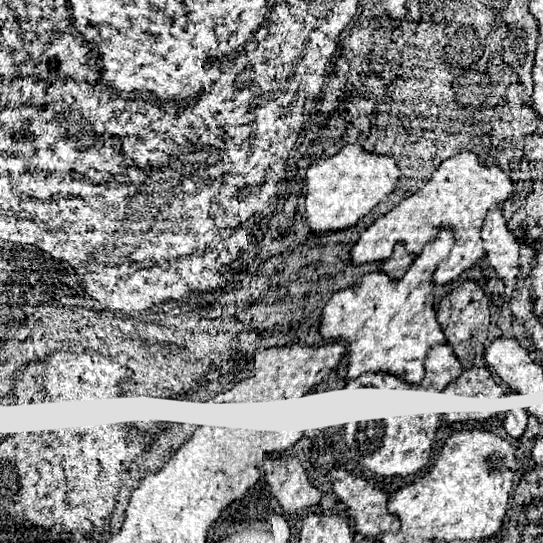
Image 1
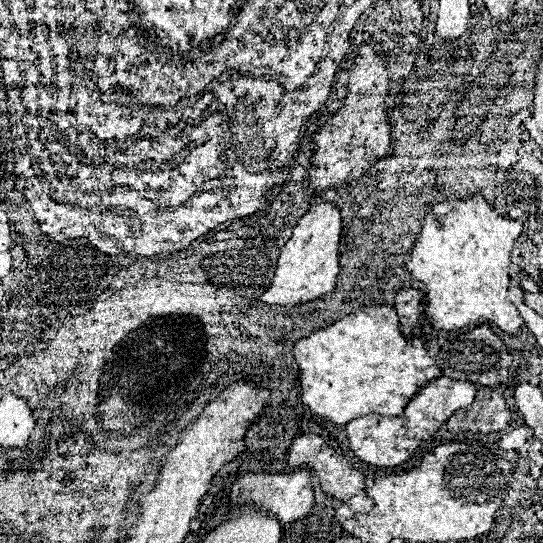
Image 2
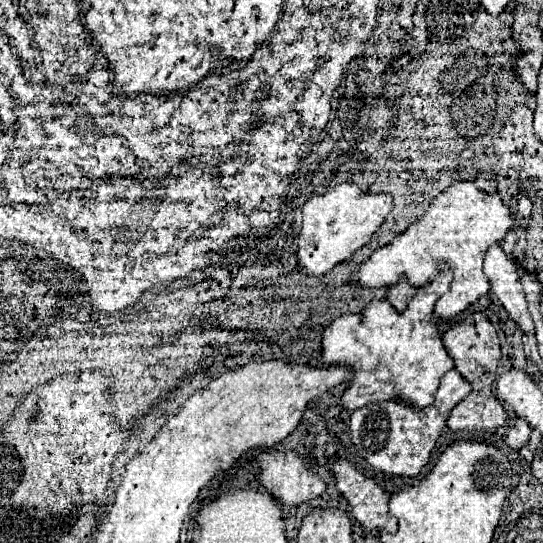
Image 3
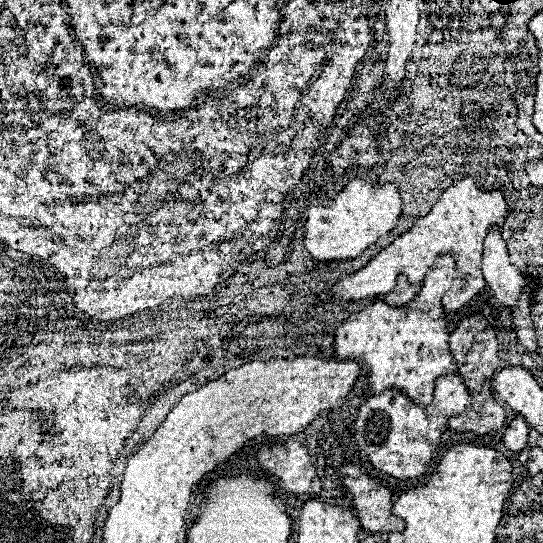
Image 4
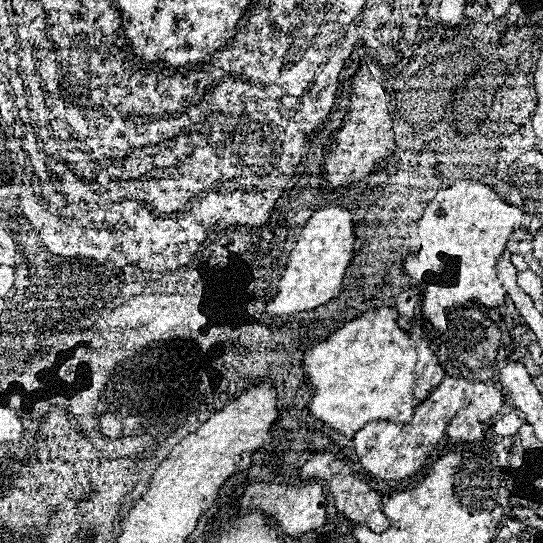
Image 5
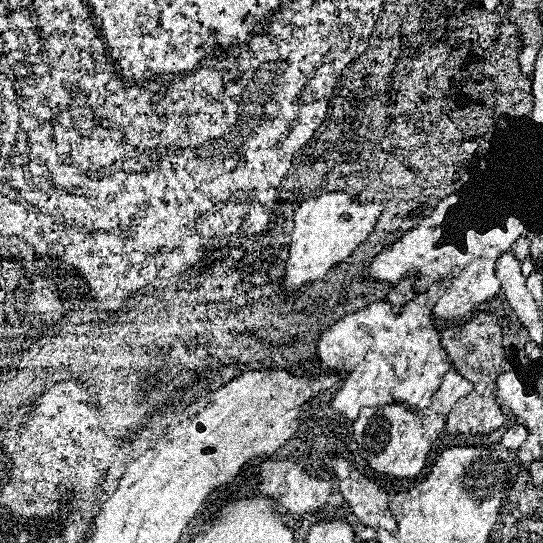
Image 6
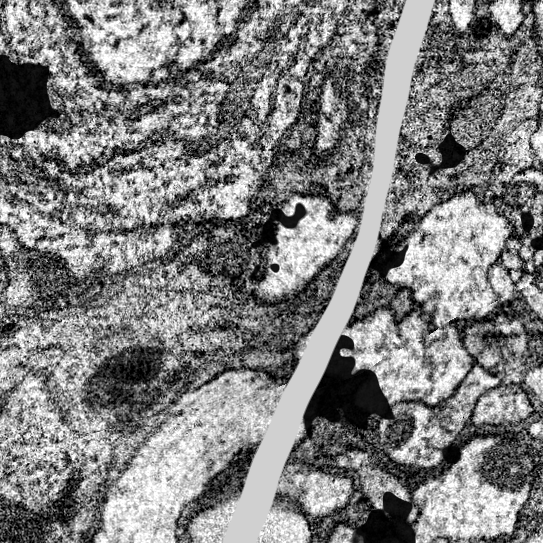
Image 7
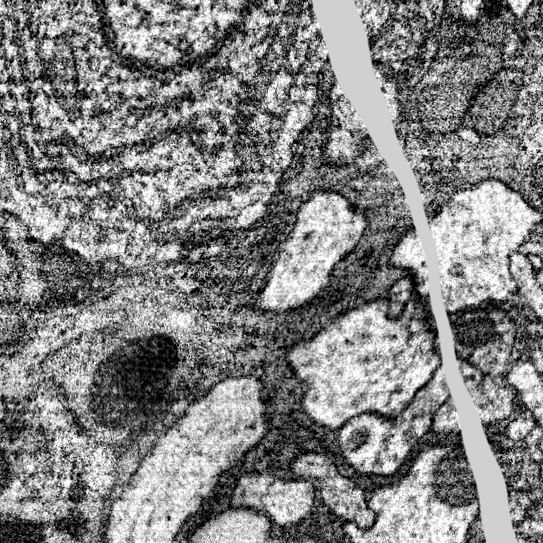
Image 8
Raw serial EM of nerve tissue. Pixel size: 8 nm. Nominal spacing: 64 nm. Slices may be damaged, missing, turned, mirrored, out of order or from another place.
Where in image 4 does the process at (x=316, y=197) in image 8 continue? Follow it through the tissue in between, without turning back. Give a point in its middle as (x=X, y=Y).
(x=364, y=211)

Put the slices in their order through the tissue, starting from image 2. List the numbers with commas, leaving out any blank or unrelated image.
2, 5, 8, 7, 6, 3, 1, 4

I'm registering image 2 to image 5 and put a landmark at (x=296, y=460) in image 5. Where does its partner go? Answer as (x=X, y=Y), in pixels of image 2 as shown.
(x=289, y=444)

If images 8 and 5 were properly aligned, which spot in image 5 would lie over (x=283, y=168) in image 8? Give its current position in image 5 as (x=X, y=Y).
(x=293, y=176)

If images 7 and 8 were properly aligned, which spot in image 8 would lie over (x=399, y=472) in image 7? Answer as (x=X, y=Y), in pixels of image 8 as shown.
(x=360, y=480)

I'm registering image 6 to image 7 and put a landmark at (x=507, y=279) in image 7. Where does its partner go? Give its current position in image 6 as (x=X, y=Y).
(x=519, y=272)

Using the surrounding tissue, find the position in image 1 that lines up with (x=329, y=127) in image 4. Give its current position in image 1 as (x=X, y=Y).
(x=323, y=93)

